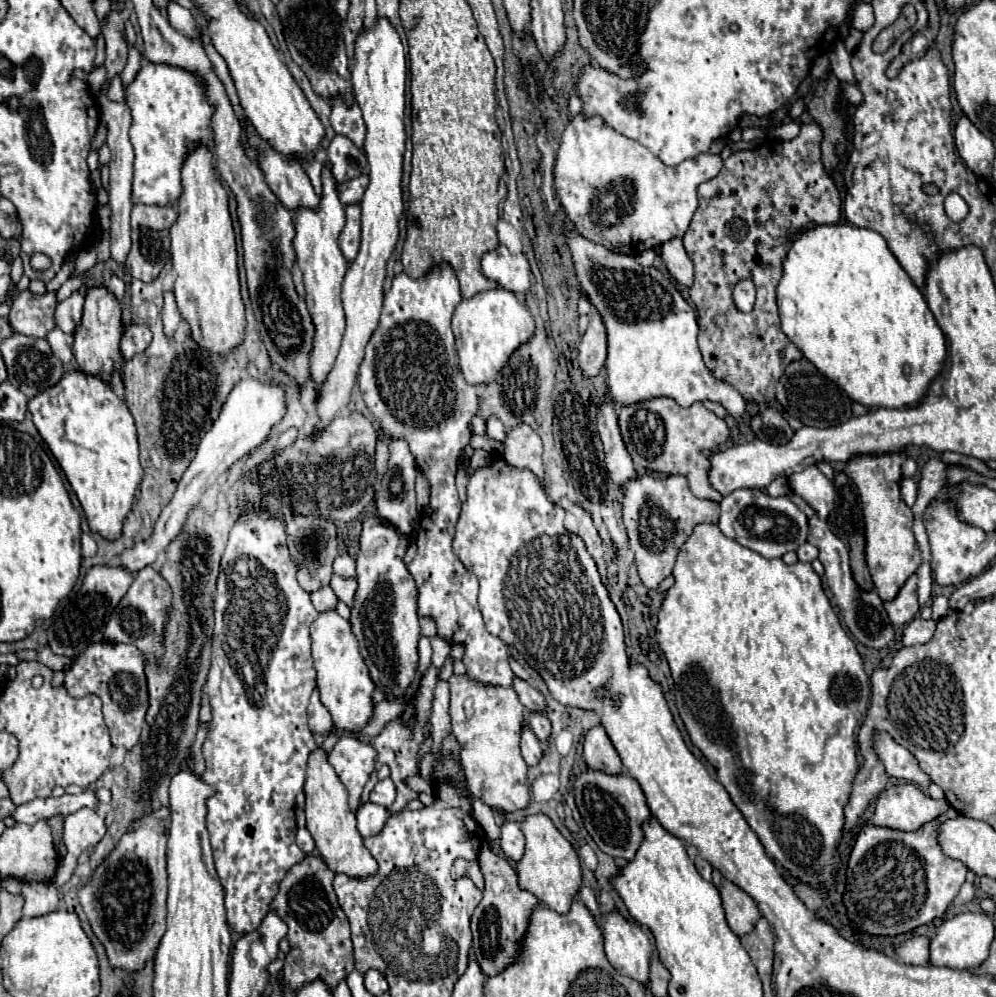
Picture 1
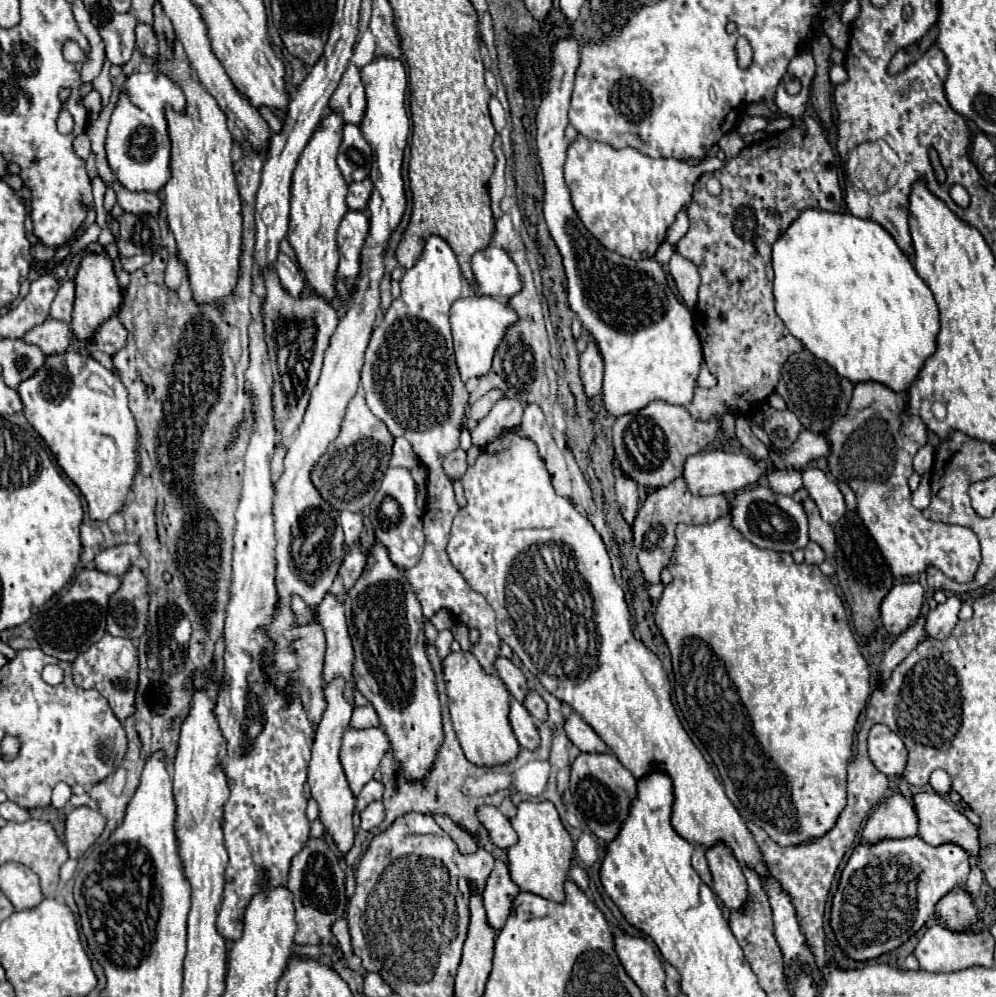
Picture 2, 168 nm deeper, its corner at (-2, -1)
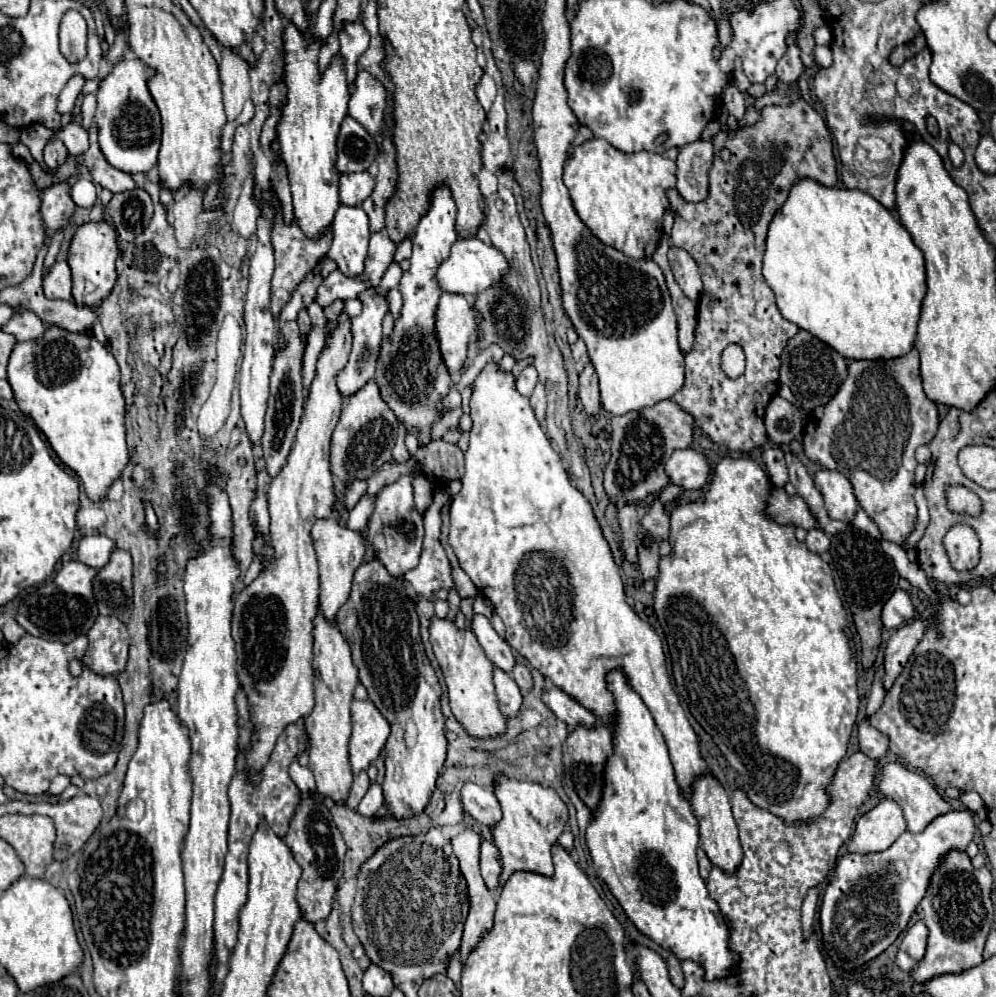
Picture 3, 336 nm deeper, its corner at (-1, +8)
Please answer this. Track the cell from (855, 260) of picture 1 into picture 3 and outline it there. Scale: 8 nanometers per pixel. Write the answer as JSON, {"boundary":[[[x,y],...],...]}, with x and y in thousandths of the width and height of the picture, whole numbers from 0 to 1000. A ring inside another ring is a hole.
{"boundary":[[[815,179],[801,181],[787,203],[787,207],[777,215],[771,239],[769,239],[769,255],[767,255],[767,269],[765,275],[779,295],[779,305],[785,317],[793,323],[797,323],[801,329],[817,335],[831,347],[835,347],[841,355],[845,355],[851,361],[873,361],[873,359],[902,359],[914,353],[920,339],[920,327],[924,319],[924,307],[930,295],[930,271],[928,271],[928,257],[914,239],[914,233],[898,219],[896,211],[888,209],[882,201],[878,201],[871,193],[865,191],[853,191],[853,189],[841,189],[841,187],[825,187],[823,183],[817,183]]]}

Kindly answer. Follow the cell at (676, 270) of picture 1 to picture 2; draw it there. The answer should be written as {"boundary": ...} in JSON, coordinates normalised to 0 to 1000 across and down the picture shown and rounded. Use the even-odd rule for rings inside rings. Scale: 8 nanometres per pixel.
{"boundary":[[[678,252],[672,262],[672,274],[678,280],[678,286],[682,290],[682,296],[686,298],[688,306],[696,312],[698,304],[700,304],[700,288],[702,288],[700,268],[692,260],[688,260],[686,256],[682,256]]]}

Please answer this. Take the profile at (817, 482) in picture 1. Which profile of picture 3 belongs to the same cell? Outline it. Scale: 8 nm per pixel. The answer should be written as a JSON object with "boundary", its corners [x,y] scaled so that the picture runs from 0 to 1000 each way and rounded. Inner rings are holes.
{"boundary":[[[821,471],[817,477],[819,489],[827,497],[827,508],[835,522],[855,524],[863,506],[855,493],[855,485],[849,477],[837,471]]]}

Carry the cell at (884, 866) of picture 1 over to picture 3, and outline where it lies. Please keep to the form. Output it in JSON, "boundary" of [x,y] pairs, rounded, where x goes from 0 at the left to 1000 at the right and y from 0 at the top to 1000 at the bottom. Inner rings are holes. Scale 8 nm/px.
{"boundary":[[[976,812],[944,816],[926,835],[908,835],[892,853],[880,857],[849,857],[839,865],[823,911],[825,945],[835,965],[845,973],[857,973],[886,957],[910,931],[944,859],[952,853],[970,853],[980,837]]]}

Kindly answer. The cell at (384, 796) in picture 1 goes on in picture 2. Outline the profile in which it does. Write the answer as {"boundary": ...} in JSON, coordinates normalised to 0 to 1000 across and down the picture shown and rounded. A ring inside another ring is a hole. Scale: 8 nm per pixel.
{"boundary":[[[377,781],[370,783],[358,799],[358,813],[364,813],[370,805],[381,803],[385,799],[385,791],[387,791],[387,787],[383,783],[377,783]]]}

